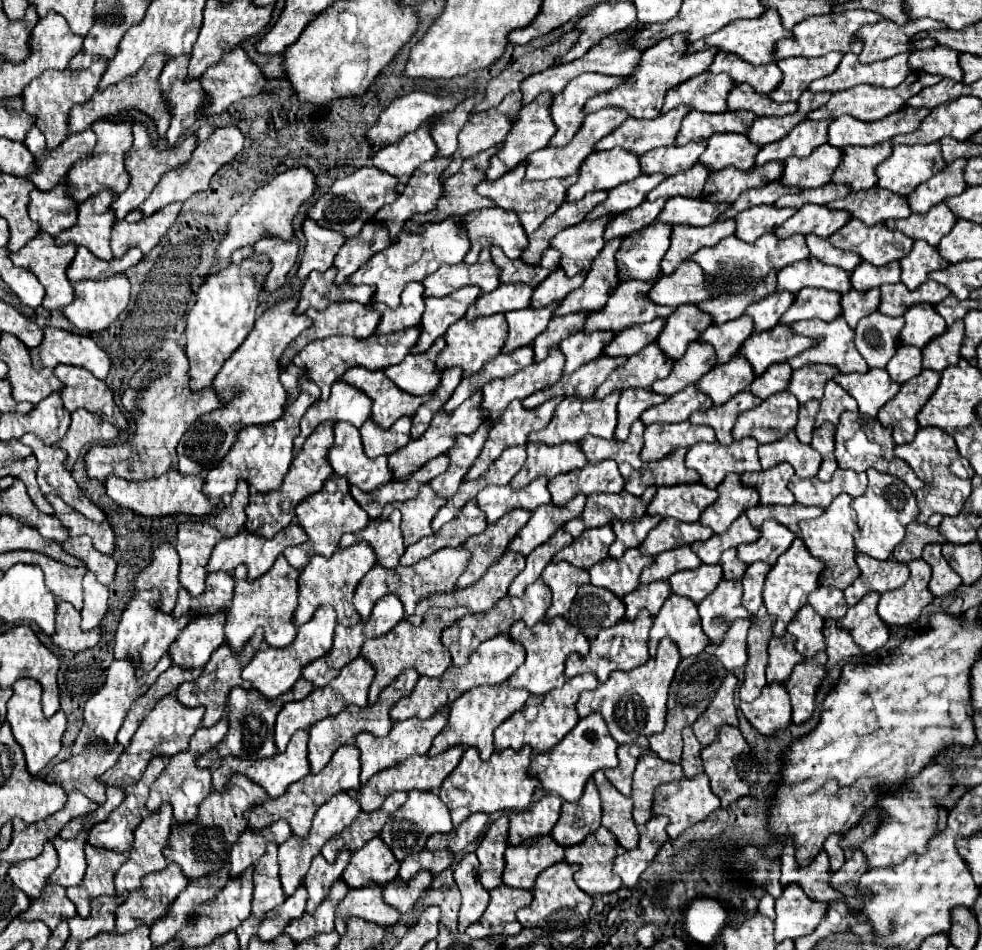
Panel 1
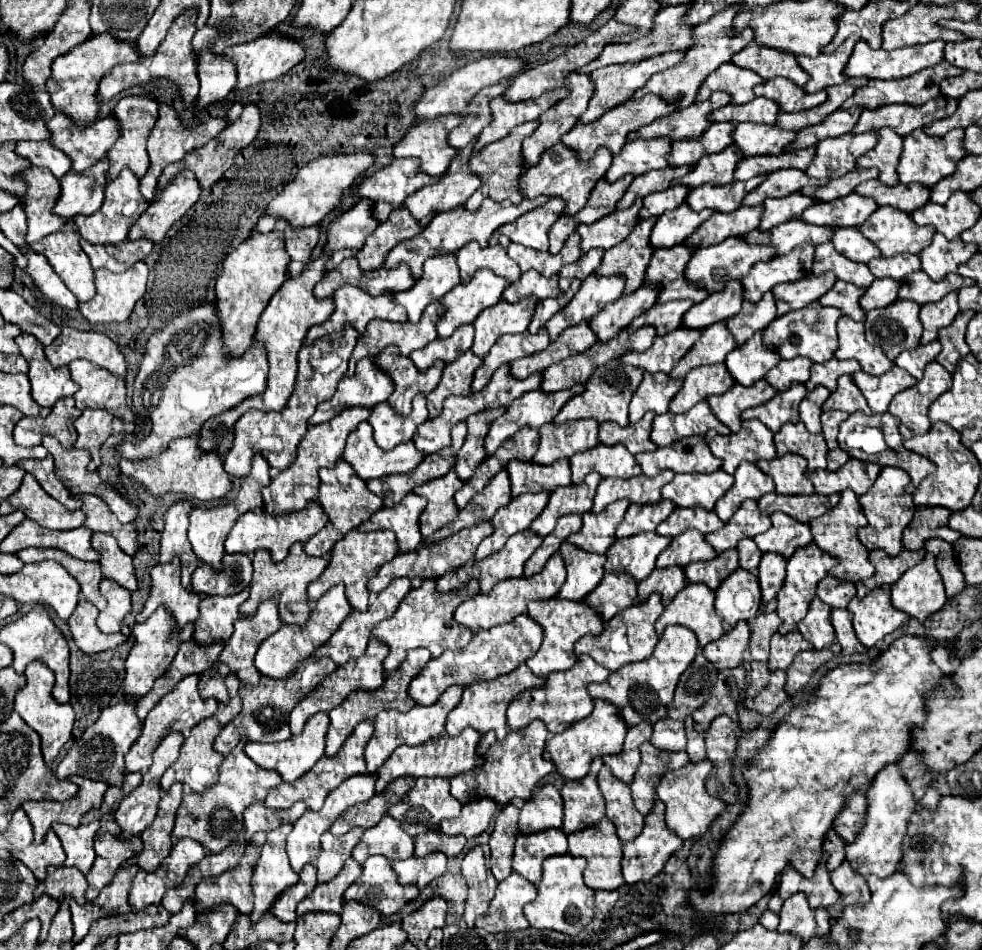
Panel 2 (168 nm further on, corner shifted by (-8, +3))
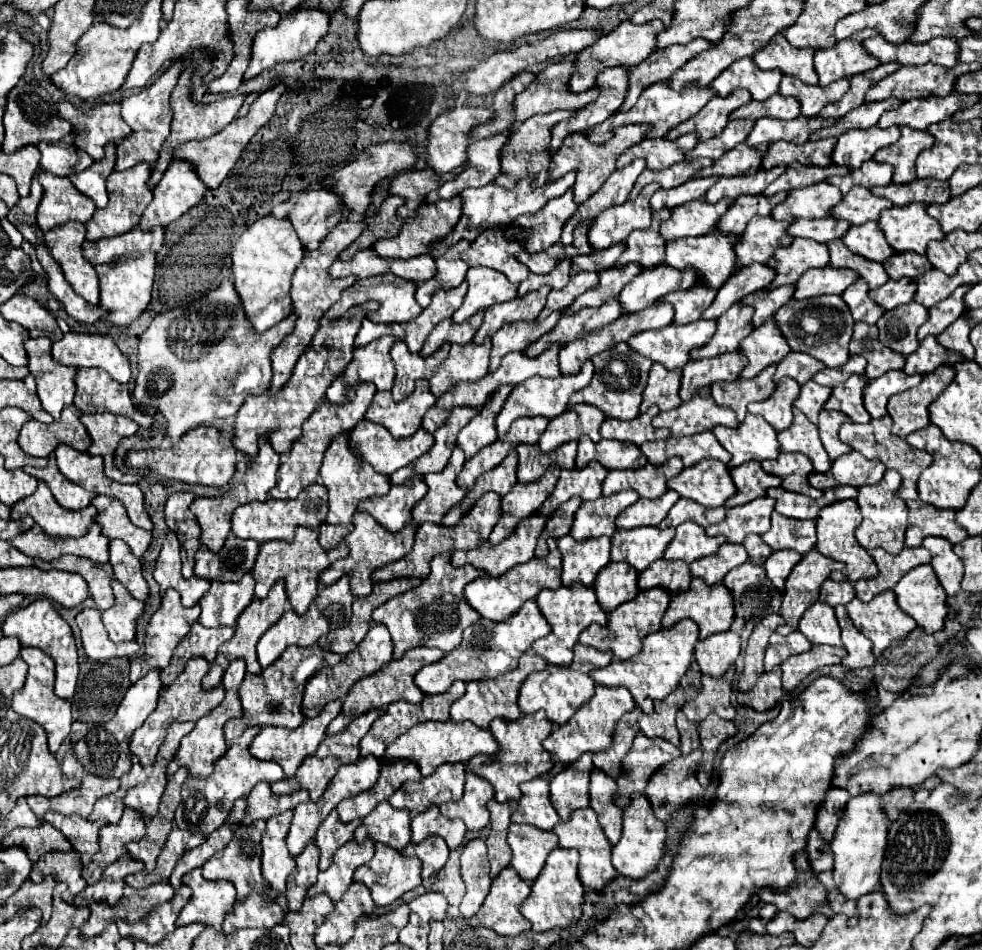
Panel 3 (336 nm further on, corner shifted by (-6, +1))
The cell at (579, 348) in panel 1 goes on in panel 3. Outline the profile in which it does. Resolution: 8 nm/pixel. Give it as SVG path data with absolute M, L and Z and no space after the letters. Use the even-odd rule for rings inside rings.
M655 265L655 269L643 269L621 293L619 303L623 305L623 315L641 311L653 301L665 297L671 291L689 289L697 281L695 269L673 269L671 265Z

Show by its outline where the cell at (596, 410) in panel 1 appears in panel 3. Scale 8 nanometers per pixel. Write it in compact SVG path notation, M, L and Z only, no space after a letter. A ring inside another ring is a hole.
M617 343L615 347L591 357L591 361L595 365L595 375L585 389L577 391L575 397L571 397L569 405L589 403L589 405L595 405L597 409L601 409L607 417L635 419L639 415L641 395L647 385L647 373L651 369L653 361L649 357L635 353L627 343Z

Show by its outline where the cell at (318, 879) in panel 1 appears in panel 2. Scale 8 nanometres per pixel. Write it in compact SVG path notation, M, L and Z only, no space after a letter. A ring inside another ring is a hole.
M357 827L347 835L341 835L341 839L331 835L329 831L321 837L321 855L315 861L319 883L333 879L341 871L343 863L351 857L353 847L361 841L361 835L363 835L363 829Z

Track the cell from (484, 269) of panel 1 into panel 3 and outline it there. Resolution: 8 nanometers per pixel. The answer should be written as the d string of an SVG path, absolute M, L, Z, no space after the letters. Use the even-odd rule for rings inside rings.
M507 227L487 229L473 243L471 249L463 253L463 261L469 267L491 267L509 277L513 283L521 283L527 279L529 269L517 261L517 253L523 249L517 239L505 235Z

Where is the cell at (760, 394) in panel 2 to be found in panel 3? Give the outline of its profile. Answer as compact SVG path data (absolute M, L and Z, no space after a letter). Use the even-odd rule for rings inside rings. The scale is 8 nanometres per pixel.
M769 365L767 369L763 369L763 373L759 373L753 379L719 381L719 383L711 385L713 399L719 405L731 407L737 413L739 421L743 421L747 415L747 405L751 401L763 401L775 391L775 381L773 381L775 367L777 365Z

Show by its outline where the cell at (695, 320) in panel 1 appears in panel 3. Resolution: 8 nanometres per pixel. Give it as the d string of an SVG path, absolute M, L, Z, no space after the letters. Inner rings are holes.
M747 265L743 269L737 269L727 283L719 289L713 305L703 313L703 319L719 319L725 309L729 309L733 303L741 301L745 295L765 289L775 279L775 269L769 265Z

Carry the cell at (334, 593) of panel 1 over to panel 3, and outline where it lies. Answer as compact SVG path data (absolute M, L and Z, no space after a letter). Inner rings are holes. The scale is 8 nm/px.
M355 513L353 515L353 531L345 537L345 545L351 549L347 557L333 561L321 575L319 575L319 585L327 587L331 583L335 583L341 575L345 573L353 573L353 595L355 597L367 597L373 589L373 581L371 581L371 573L383 565L389 565L393 561L403 559L411 547L413 547L413 539L415 539L415 531L417 531L417 521L407 521L407 525L403 527L403 531L399 533L387 533L387 529L383 529L383 525L379 525L373 517L367 517L367 513Z

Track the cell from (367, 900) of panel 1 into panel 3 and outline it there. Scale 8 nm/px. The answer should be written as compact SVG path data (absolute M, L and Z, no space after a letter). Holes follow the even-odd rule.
M377 843L373 859L361 865L353 879L363 881L371 889L375 905L385 907L421 885L421 861L419 857L405 857L401 851Z

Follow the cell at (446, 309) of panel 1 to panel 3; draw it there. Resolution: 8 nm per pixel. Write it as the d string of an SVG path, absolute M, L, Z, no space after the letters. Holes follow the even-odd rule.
M471 267L467 273L469 291L463 305L457 309L453 319L457 323L469 319L479 309L487 309L495 303L505 303L517 297L519 285L511 283L503 273L489 267Z

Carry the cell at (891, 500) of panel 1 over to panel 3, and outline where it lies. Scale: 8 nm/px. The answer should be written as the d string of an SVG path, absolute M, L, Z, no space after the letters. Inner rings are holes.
M885 471L883 479L879 483L859 489L857 503L861 507L863 521L855 529L855 537L857 537L857 543L861 547L865 547L867 551L871 551L875 547L881 547L881 549L885 549L885 551L895 555L895 553L899 553L905 547L905 529L907 529L907 511L909 509L907 509L905 501L897 495L899 485L901 485L899 473Z

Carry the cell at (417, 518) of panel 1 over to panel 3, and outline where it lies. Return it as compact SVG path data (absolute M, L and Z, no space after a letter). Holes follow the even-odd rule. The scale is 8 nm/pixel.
M455 445L453 455L447 463L447 467L441 473L429 473L425 475L425 483L429 487L427 495L415 503L411 515L417 523L441 523L443 515L465 497L465 489L457 485L457 473L465 463L463 451Z

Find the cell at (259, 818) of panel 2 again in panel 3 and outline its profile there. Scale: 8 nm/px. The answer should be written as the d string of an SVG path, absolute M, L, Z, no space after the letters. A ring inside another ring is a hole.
M259 783L255 785L255 789L247 795L247 809L245 809L245 817L243 823L253 823L257 819L269 819L273 815L279 815L287 809L295 809L295 805L299 801L303 801L305 791L299 791L295 795L275 795L271 793L271 785L269 783Z

